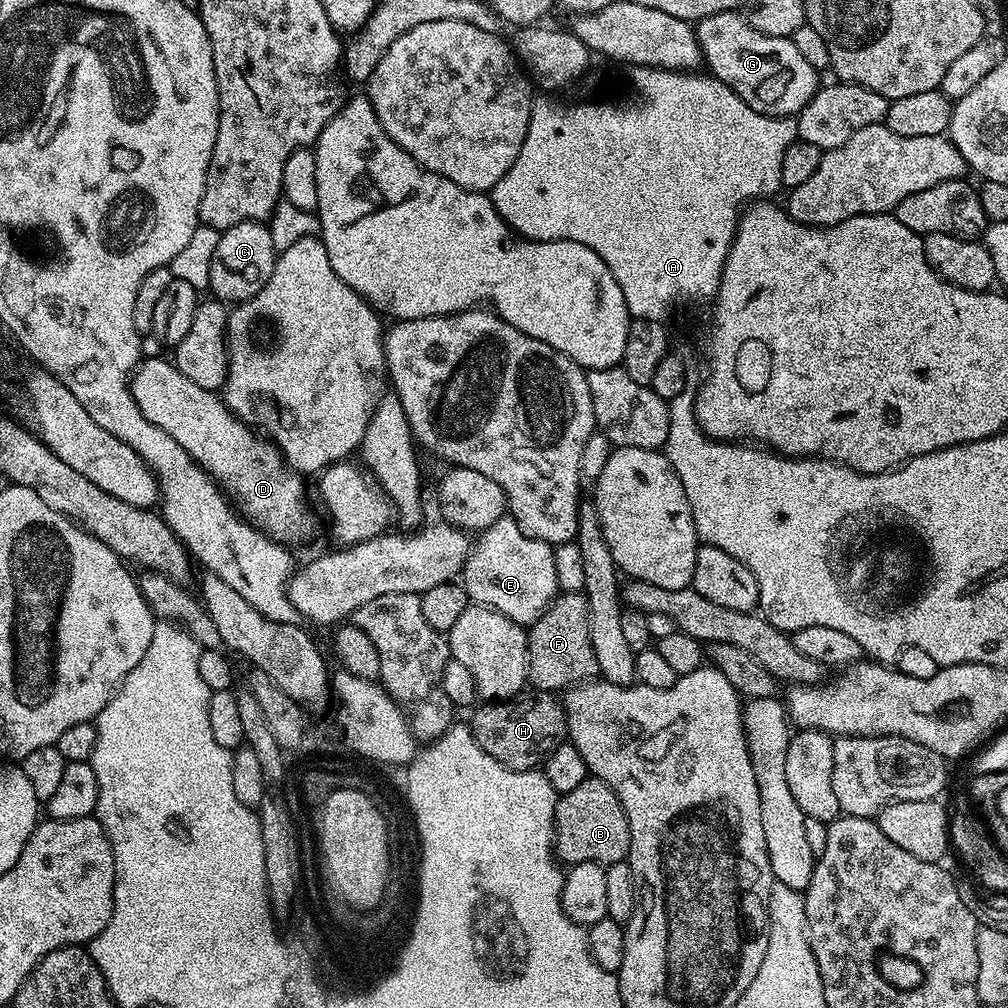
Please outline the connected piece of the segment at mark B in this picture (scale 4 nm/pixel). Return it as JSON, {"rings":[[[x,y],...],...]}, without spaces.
{"rings":[[[589,775],[588,779],[582,782],[582,786],[563,793],[557,799],[554,826],[554,852],[565,865],[594,862],[607,866],[628,858],[630,826],[622,810],[622,802],[618,794],[614,794],[610,786],[606,786],[606,782],[594,775]]]}

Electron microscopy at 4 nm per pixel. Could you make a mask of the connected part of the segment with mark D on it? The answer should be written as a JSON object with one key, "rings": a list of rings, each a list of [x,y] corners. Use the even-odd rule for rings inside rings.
{"rings":[[[163,355],[141,359],[132,373],[130,387],[134,402],[138,402],[138,410],[142,410],[146,420],[154,426],[162,426],[162,430],[166,430],[166,434],[170,434],[170,438],[174,438],[174,442],[178,442],[178,446],[182,446],[182,450],[190,454],[190,458],[227,493],[231,503],[247,523],[285,546],[300,544],[315,534],[316,516],[308,509],[308,496],[304,493],[305,477],[293,472],[284,463],[283,455],[275,443],[257,434],[243,420],[237,418],[216,392],[202,390],[202,386],[186,378],[186,374],[182,374],[175,363],[171,359],[166,360]]]}

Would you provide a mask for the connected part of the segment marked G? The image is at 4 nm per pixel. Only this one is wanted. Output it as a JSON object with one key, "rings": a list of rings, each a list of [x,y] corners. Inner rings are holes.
{"rings":[[[739,11],[710,14],[695,21],[696,37],[707,71],[721,80],[746,106],[767,116],[795,117],[821,87],[818,69],[802,58],[787,36],[771,36],[754,30]]]}

